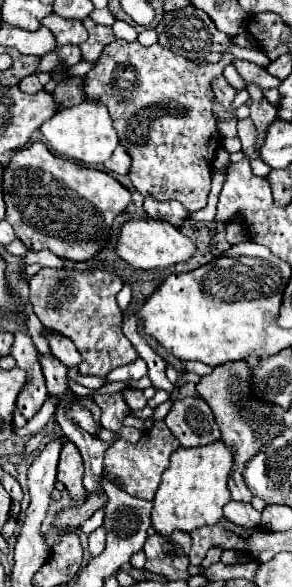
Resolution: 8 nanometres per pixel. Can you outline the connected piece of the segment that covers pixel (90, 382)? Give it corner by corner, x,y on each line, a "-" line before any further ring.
68,367
68,376
78,384
87,388
98,389
106,385
105,377
80,375
80,373
78,373
77,367

